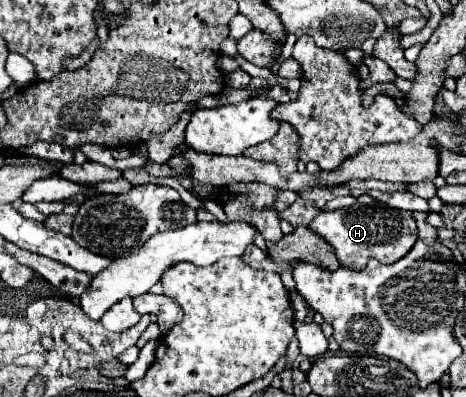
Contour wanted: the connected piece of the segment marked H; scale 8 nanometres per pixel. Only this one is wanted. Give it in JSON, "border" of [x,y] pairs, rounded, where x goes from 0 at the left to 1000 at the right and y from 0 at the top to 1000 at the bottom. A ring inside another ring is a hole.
{"border":[[[762,511],[745,526],[697,531],[680,542],[663,572],[715,617],[715,627],[723,632],[723,652],[736,673],[758,678],[783,673],[792,652],[809,652],[818,662],[848,662],[869,647],[895,607],[895,562],[882,531],[861,531],[835,516]]]}

